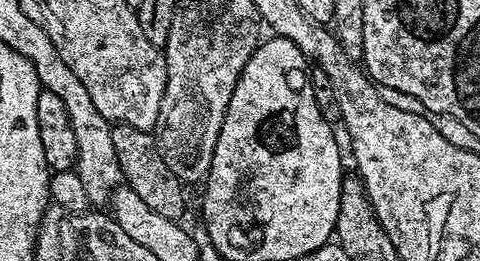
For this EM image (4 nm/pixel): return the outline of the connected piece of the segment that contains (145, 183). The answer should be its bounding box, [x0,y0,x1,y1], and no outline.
[111,123,184,219]

